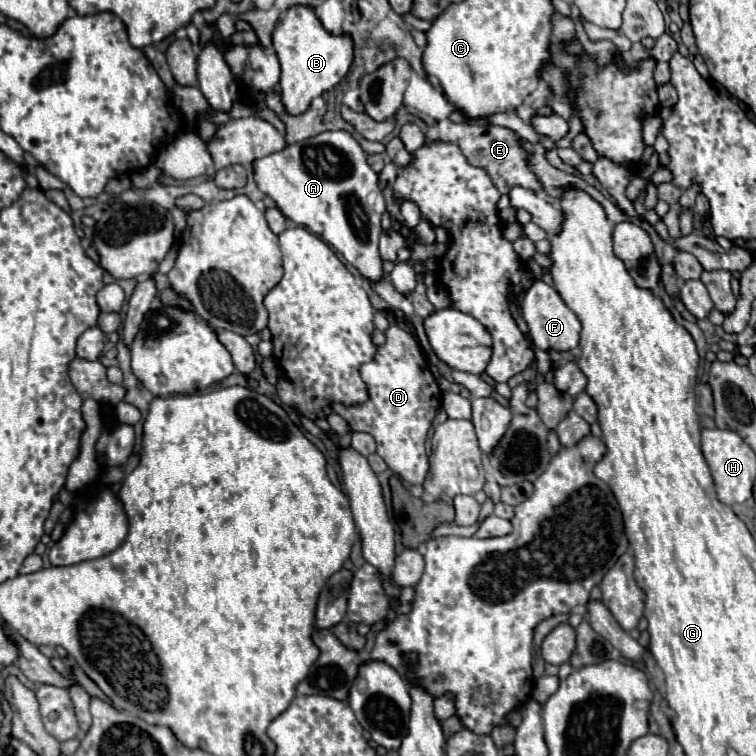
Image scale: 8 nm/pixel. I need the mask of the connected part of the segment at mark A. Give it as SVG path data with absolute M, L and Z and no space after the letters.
M319 133L291 145L291 153L273 153L255 161L253 171L259 189L275 199L279 211L287 219L307 227L315 235L323 235L323 241L339 251L363 279L371 283L383 279L379 235L385 199L379 189L377 173L367 163L367 153L351 133Z

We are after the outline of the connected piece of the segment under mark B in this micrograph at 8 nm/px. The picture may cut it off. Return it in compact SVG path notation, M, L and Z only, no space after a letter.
M301 5L283 13L273 31L273 47L281 63L281 101L289 115L305 113L315 97L333 89L347 75L353 61L351 37L327 33L313 9Z

